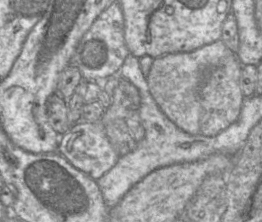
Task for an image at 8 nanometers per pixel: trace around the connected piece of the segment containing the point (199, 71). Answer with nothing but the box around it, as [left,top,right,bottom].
[146,39,234,135]

